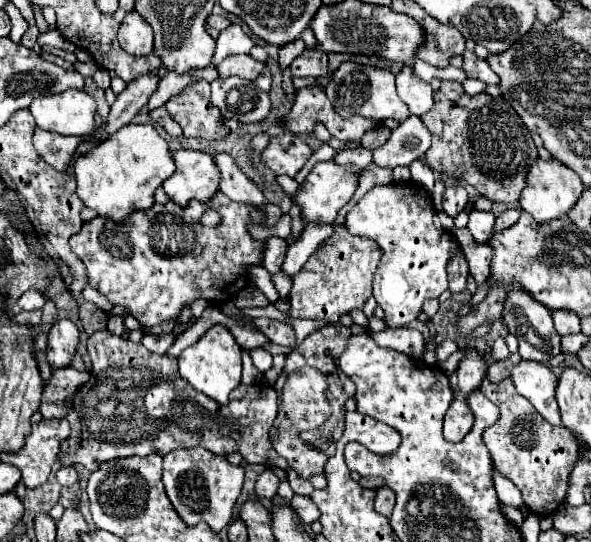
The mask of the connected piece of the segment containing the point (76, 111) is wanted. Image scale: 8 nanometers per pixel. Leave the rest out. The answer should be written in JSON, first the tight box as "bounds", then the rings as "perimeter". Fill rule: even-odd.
{"bounds":[30,90,96,136],"perimeter":[[[64,90],[62,94],[44,94],[34,98],[30,104],[30,112],[36,118],[38,128],[58,132],[64,136],[88,136],[94,130],[94,114],[96,114],[96,100],[84,90]]]}

